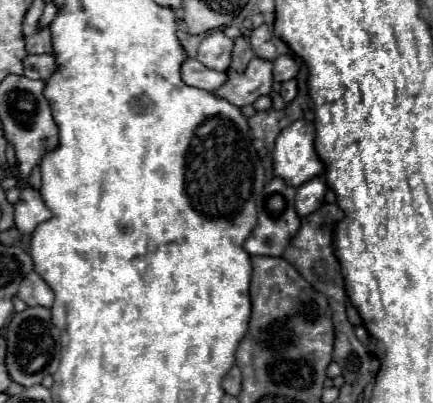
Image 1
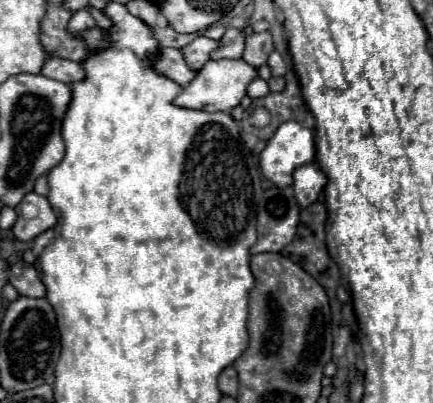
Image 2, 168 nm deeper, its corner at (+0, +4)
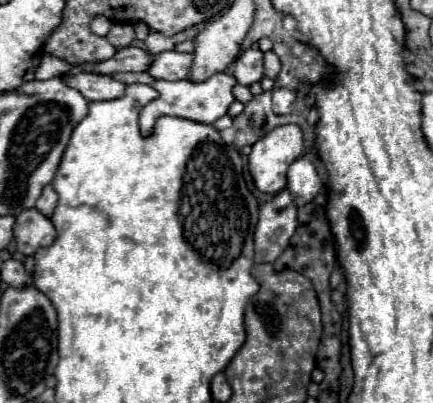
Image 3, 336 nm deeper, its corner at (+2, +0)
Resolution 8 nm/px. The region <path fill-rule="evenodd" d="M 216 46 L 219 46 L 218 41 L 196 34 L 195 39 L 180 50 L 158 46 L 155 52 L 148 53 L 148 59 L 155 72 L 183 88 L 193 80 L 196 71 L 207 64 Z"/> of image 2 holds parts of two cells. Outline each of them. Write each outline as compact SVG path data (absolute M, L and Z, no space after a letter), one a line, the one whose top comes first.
M196 34L195 39L180 49L183 54L185 63L193 71L199 71L210 60L210 54L214 51L219 42L207 38L202 34Z
M158 46L155 52L148 53L148 59L155 72L175 81L181 88L195 77L196 71L188 68L179 49Z

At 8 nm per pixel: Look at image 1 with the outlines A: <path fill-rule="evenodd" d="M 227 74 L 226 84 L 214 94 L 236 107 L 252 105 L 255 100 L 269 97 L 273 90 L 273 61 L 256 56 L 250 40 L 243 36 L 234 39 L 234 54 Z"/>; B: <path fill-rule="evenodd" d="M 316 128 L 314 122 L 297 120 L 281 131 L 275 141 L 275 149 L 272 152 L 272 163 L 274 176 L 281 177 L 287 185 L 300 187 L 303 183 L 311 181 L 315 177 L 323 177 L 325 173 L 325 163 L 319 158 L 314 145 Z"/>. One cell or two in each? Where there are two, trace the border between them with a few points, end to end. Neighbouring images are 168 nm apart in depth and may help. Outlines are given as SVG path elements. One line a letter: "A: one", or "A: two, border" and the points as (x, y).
A: two, border (255, 56), (248, 61), (242, 72), (230, 70)
B: one

